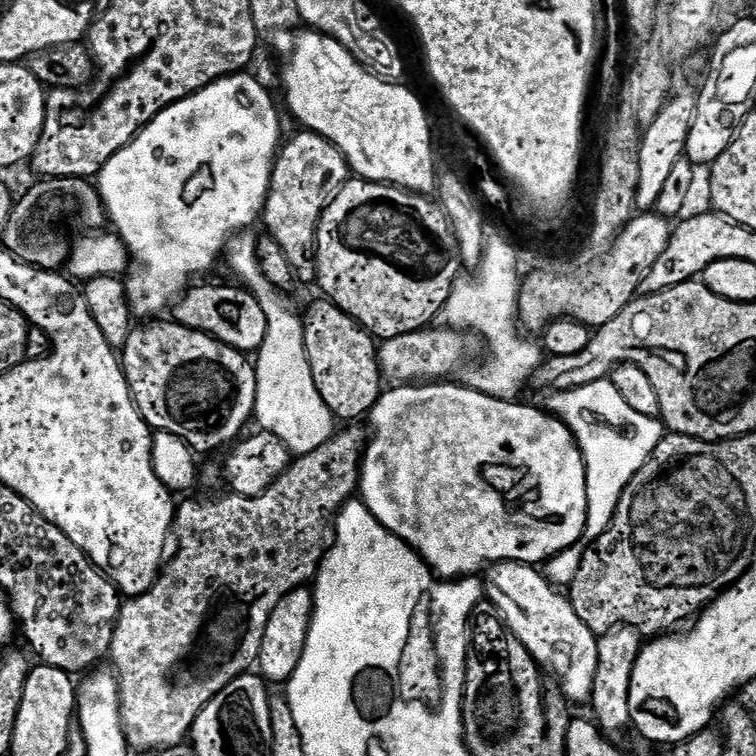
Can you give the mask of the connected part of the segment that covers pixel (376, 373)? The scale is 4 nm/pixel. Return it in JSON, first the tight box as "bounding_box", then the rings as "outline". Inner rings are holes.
{"bounding_box":[303,298,384,422],"outline":[[[327,298],[319,299],[303,317],[303,342],[311,374],[333,416],[342,422],[354,422],[371,413],[384,390],[378,346],[375,339],[335,303]]]}

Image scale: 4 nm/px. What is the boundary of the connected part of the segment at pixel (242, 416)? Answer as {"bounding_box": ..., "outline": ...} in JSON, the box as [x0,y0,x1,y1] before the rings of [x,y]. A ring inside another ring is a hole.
{"bounding_box":[122,318,256,454],"outline":[[[168,318],[141,323],[141,328],[133,327],[122,349],[124,376],[142,418],[157,433],[176,435],[196,454],[212,452],[223,444],[231,445],[245,431],[243,428],[248,420],[250,424],[256,411],[256,370],[253,361],[237,348],[231,348],[213,336],[164,319]]]}

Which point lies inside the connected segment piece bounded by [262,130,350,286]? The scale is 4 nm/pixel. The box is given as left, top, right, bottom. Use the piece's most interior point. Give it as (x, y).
(309, 172)

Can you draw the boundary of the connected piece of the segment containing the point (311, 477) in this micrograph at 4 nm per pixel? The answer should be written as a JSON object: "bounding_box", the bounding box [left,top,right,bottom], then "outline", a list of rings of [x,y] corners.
{"bounding_box":[110,426,370,748],"outline":[[[344,426],[339,429],[327,442],[318,446],[305,456],[295,457],[288,468],[268,489],[257,496],[216,496],[213,500],[188,500],[181,503],[176,510],[174,525],[174,551],[170,559],[160,570],[160,576],[150,590],[141,596],[125,599],[120,605],[120,617],[113,634],[110,653],[111,667],[116,673],[119,685],[120,722],[124,729],[124,740],[132,748],[169,748],[175,744],[185,743],[191,733],[198,714],[221,692],[234,678],[244,675],[259,661],[262,650],[262,634],[266,634],[266,622],[270,614],[274,614],[274,606],[290,594],[290,590],[305,587],[319,573],[320,561],[324,559],[326,551],[324,535],[329,535],[330,525],[336,519],[336,513],[357,495],[360,487],[360,466],[364,458],[364,449],[370,439],[369,433],[358,426]]]}

